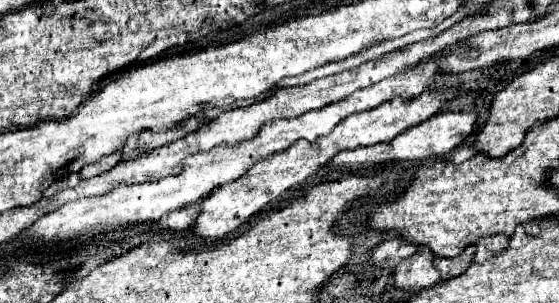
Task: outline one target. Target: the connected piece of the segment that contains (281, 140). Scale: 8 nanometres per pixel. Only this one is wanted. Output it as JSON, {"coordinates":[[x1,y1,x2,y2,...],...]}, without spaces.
{"coordinates":[[430,60,430,62,426,62,418,68,404,70,396,76,390,76,390,78,386,78,386,80,374,84,374,86,356,90,348,98,334,102,332,106,326,106,322,110,310,110,310,112,306,112,306,114,302,114,294,120,274,120,274,122,266,124,258,132,258,136,252,138,250,142,242,142,238,146,216,146,216,150,190,156,186,160,184,172,180,172,178,176,168,176,168,178,152,180,152,182,144,182,144,184,120,184,120,186,114,186,112,190,108,190,102,196,90,196,90,198,84,198,84,200,68,202,68,204,60,206,58,210,42,216,34,226,24,230,22,236,34,236,36,240,58,242,58,244,60,242,84,242,84,240,98,238,104,230,116,228,120,222,122,222,122,226,130,226,134,222,140,222,140,224,158,222,166,212,184,208,184,206,200,200,202,196,210,194,216,186,222,186,226,182,234,182,236,178,244,176,250,170,250,166,254,166,258,160,290,148,300,138,314,140,318,136,326,136,326,134,330,134,330,130,334,130,334,126,340,120,344,120,346,116,350,116,354,112,372,110,372,108,376,108,382,102,388,102,392,98,408,100,408,98,422,94,424,90,428,90,434,84,436,72,438,72,438,60]]}

